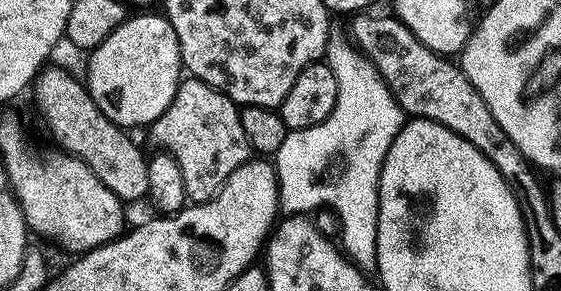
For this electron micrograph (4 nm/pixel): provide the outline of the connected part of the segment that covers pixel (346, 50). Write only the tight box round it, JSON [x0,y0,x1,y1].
[273,30,405,270]

